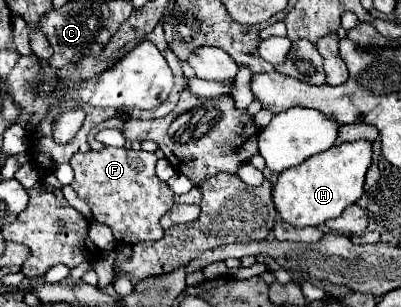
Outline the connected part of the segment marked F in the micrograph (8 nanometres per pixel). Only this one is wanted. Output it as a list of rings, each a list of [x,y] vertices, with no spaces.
[[[128,147],[76,153],[70,159],[74,169],[72,189],[90,205],[94,219],[112,229],[118,243],[134,245],[140,241],[158,241],[164,235],[158,221],[172,207],[174,193],[170,193],[170,187],[156,177],[156,161],[158,157],[154,153],[134,151]]]

